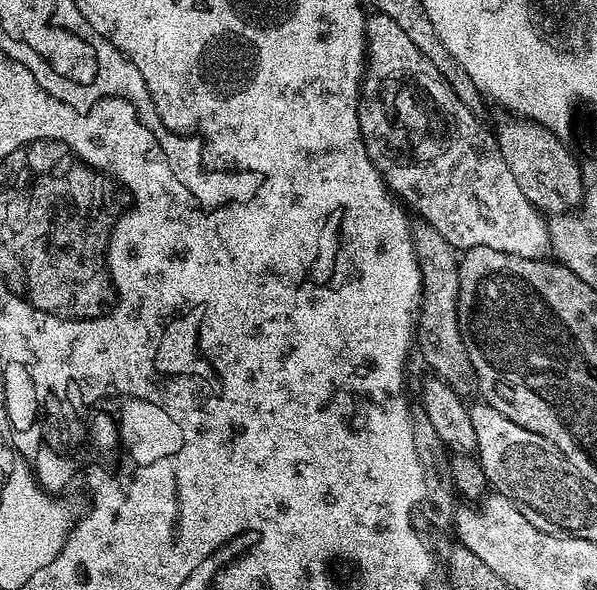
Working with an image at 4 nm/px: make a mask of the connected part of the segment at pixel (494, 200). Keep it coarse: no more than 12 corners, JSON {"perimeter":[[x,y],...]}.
{"perimeter":[[396,28],[368,42],[366,155],[455,251],[552,250],[495,135]]}

